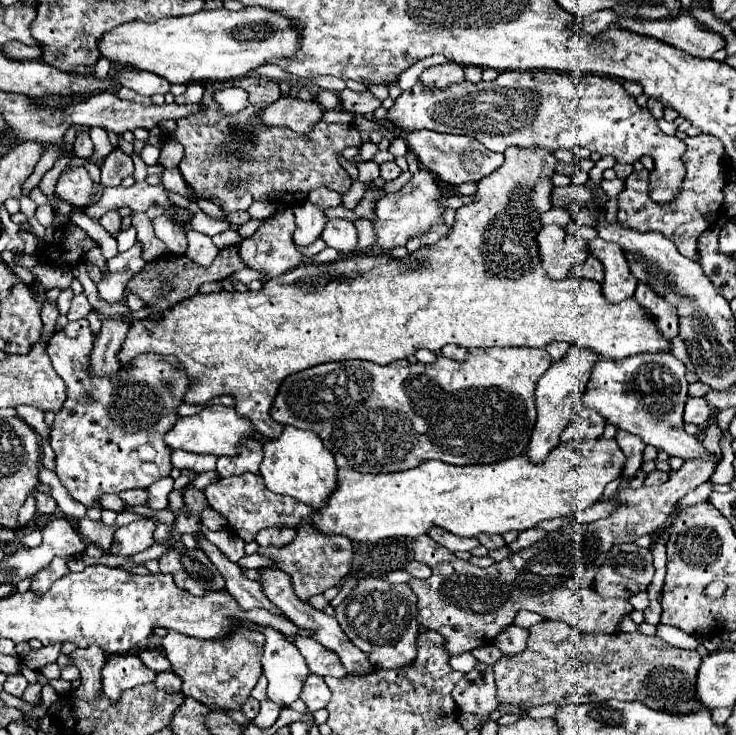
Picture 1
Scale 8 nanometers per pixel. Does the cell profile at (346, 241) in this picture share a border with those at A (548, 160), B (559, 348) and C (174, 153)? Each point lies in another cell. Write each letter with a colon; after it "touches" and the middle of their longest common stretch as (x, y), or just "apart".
A: touches (349, 254)
B: apart
C: apart

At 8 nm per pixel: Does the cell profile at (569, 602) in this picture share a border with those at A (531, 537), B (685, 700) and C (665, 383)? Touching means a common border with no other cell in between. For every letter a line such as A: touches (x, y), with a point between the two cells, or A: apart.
A: touches (531, 545)
B: touches (577, 629)
C: touches (702, 446)

